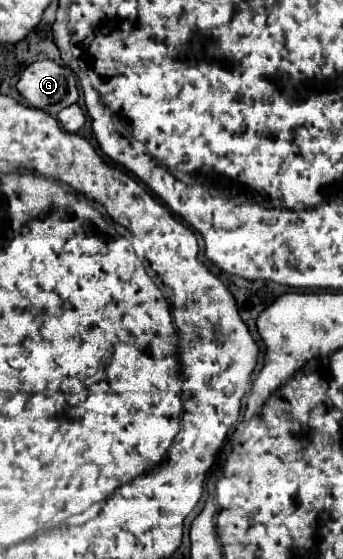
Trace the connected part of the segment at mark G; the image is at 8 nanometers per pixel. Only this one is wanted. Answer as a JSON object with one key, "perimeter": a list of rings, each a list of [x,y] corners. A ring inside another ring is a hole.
{"perimeter":[[[52,60],[30,64],[18,80],[18,92],[30,102],[30,106],[46,110],[52,116],[80,98],[74,72]]]}

